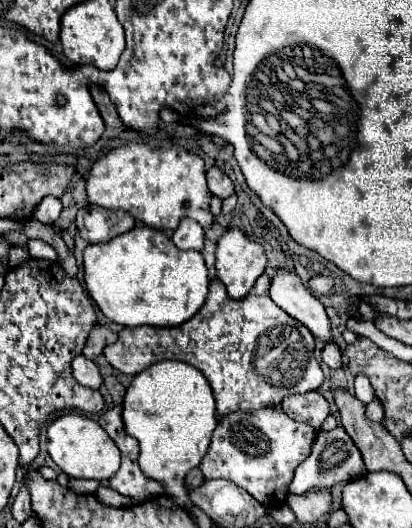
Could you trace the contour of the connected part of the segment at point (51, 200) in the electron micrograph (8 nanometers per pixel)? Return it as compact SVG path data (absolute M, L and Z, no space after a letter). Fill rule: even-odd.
M46 196L34 210L34 218L42 224L54 224L60 216L60 210L62 210L62 204L58 198L54 196Z

